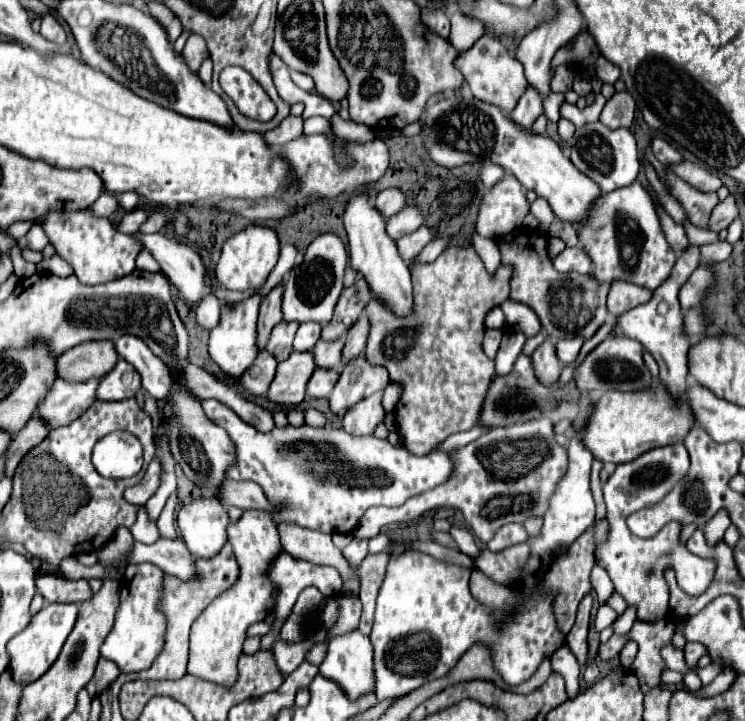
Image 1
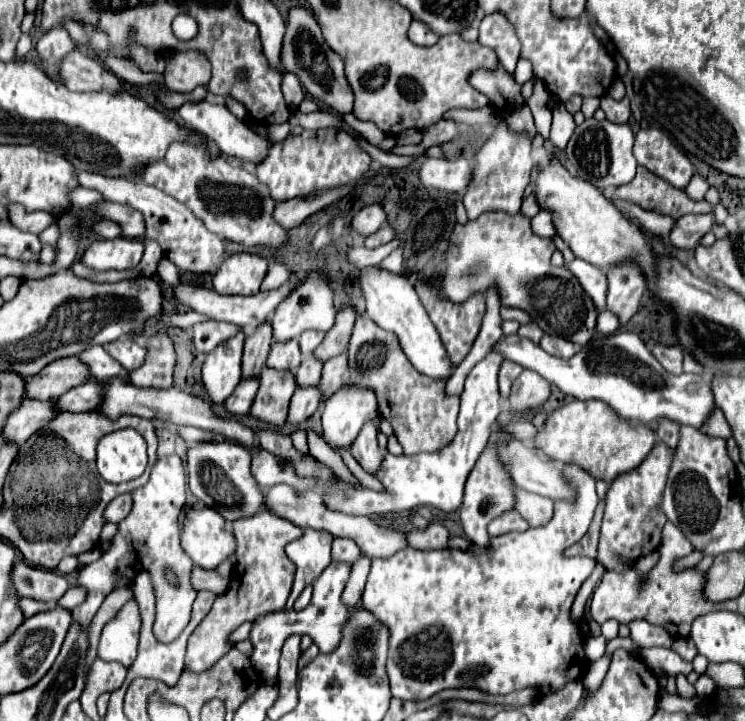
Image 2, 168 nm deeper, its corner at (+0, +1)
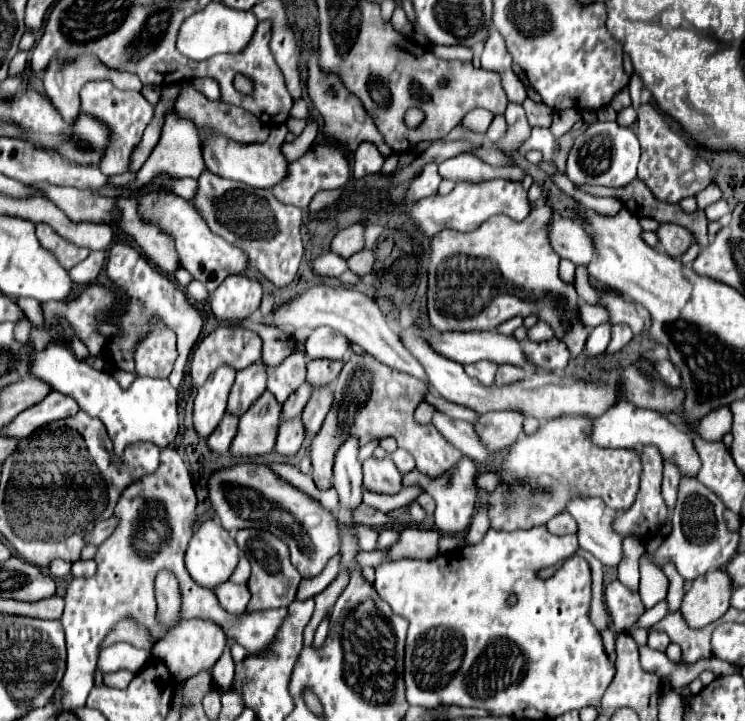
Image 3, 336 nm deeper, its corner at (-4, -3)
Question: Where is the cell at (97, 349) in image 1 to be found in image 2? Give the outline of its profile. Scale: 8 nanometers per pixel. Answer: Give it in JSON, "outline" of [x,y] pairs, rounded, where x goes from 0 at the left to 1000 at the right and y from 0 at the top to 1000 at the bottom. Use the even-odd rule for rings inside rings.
{"outline":[[[86,495],[70,501],[51,520],[32,526],[32,551],[64,556],[70,551],[81,551],[91,540],[115,531],[121,526],[121,515],[107,503],[105,495]]]}

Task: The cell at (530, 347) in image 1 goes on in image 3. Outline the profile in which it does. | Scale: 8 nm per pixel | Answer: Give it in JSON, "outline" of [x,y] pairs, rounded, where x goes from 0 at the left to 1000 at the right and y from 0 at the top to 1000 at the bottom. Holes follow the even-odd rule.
{"outline":[[[722,445],[711,459],[709,459],[709,470],[711,473],[733,473],[741,467],[741,456],[736,456],[736,451],[730,451],[728,445]]]}

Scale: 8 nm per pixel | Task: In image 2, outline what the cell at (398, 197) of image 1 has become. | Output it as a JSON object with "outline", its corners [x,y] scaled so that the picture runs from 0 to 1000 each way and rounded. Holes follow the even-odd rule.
{"outline":[[[494,284],[489,290],[483,290],[472,307],[470,307],[470,318],[486,329],[494,329],[499,323],[505,323],[510,318],[510,312],[515,309],[518,295],[510,284]]]}

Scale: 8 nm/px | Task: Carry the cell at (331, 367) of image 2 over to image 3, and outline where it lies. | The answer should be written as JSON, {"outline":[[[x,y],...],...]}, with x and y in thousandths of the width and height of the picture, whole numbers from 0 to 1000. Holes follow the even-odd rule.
{"outline":[[[440,534],[421,540],[416,556],[405,570],[405,584],[413,603],[424,603],[430,598],[430,589],[435,587],[435,578],[440,576],[446,556],[448,556],[448,542]]]}

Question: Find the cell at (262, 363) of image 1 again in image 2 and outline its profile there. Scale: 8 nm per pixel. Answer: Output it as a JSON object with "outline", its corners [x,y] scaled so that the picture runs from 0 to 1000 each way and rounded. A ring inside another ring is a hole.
{"outline":[[[330,526],[330,528],[322,528],[319,537],[314,540],[314,545],[303,553],[303,567],[309,576],[314,578],[325,578],[336,570],[338,564],[338,556],[341,556],[341,548],[346,542],[346,528],[344,526]]]}

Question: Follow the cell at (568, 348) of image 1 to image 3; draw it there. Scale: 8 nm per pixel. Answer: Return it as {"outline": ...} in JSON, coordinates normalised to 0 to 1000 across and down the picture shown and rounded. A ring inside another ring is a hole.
{"outline":[[[746,467],[736,470],[736,473],[728,473],[728,476],[703,473],[703,490],[706,490],[709,501],[714,501],[717,506],[725,506],[733,515],[757,512],[765,501],[762,481]]]}

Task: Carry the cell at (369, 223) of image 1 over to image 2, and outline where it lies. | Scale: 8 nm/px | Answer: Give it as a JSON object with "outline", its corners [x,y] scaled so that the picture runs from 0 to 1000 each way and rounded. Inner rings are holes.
{"outline":[[[499,370],[491,381],[483,384],[483,395],[491,415],[491,437],[513,456],[529,462],[534,467],[534,476],[540,487],[548,492],[550,503],[566,517],[574,520],[583,528],[601,528],[609,517],[609,506],[599,492],[599,484],[588,467],[588,459],[583,456],[572,429],[566,426],[556,395],[537,381],[526,381],[521,376],[507,376]]]}

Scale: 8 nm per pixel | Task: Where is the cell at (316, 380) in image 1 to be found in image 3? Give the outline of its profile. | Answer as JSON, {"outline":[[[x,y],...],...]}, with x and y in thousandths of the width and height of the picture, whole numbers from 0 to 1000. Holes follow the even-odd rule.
{"outline":[[[403,578],[379,584],[376,598],[373,598],[370,626],[379,631],[395,631],[403,623],[408,606],[411,606],[411,598],[408,598],[408,587]]]}

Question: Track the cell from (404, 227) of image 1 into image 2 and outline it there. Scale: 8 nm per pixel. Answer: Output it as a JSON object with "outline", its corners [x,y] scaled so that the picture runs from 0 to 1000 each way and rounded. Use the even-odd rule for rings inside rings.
{"outline":[[[515,309],[502,326],[497,326],[497,329],[489,331],[489,343],[494,343],[494,345],[510,343],[510,340],[518,340],[521,334],[526,334],[529,329],[532,329],[532,320],[521,309]]]}

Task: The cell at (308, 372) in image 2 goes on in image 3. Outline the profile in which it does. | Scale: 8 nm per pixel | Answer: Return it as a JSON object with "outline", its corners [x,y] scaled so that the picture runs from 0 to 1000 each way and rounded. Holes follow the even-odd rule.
{"outline":[[[408,528],[408,531],[384,553],[384,559],[379,562],[379,570],[381,570],[381,573],[379,573],[379,581],[392,581],[392,578],[403,576],[405,567],[408,567],[408,562],[413,559],[416,548],[419,548],[419,534],[416,534],[413,528]]]}

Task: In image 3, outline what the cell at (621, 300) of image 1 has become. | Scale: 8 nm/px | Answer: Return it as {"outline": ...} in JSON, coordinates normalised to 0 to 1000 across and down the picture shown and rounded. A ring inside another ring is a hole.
{"outline":[[[808,448],[800,456],[795,456],[789,473],[787,473],[787,490],[789,492],[808,492],[819,476],[819,462],[821,462],[821,448]]]}

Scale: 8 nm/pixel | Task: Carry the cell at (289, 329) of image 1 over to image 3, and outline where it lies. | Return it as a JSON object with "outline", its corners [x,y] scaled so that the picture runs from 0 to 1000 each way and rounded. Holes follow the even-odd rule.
{"outline":[[[395,487],[376,506],[360,515],[360,540],[370,548],[376,559],[387,553],[411,526],[411,490]]]}

